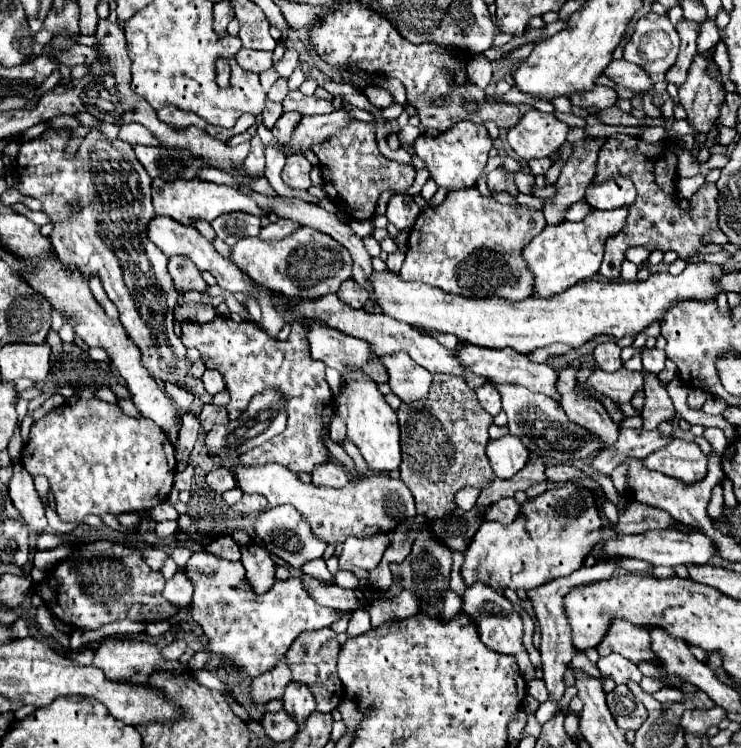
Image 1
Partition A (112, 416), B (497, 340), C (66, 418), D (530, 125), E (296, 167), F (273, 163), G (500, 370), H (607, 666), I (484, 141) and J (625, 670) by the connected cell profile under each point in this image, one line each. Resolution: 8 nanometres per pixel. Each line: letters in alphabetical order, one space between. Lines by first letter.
A C
B
D
E
F
G
H J
I

